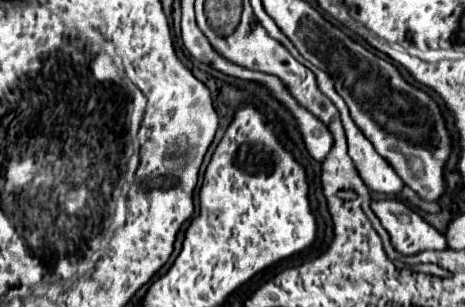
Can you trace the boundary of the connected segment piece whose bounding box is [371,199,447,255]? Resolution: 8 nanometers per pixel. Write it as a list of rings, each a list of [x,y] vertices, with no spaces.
[[[381,199],[371,203],[373,213],[391,237],[393,247],[403,255],[415,255],[427,249],[447,249],[445,235],[429,225],[401,199]]]

